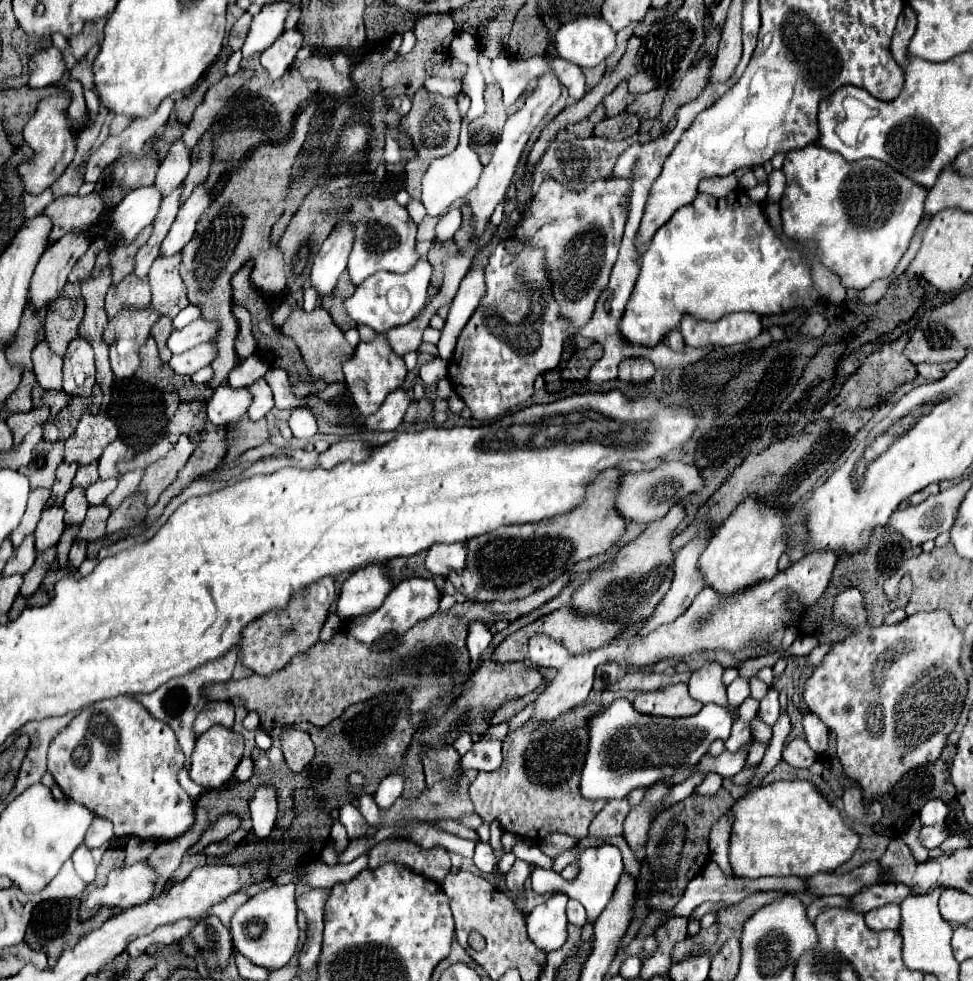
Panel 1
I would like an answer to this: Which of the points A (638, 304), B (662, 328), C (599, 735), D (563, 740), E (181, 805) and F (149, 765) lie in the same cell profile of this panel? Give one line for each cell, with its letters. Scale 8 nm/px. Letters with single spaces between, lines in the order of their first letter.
A B
C
D
E F

